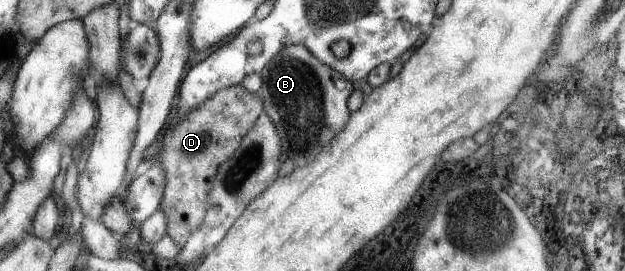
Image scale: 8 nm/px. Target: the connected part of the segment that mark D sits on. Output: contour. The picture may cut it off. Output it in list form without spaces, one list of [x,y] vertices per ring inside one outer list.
[[[239,83],[219,90],[185,118],[179,118],[179,122],[174,122],[164,133],[164,138],[159,140],[159,145],[164,147],[159,151],[159,160],[165,170],[160,209],[167,218],[166,234],[181,249],[205,218],[207,194],[213,188],[217,168],[238,150],[241,138],[251,130],[255,120],[261,116],[261,110],[263,102],[257,92],[249,92]]]

